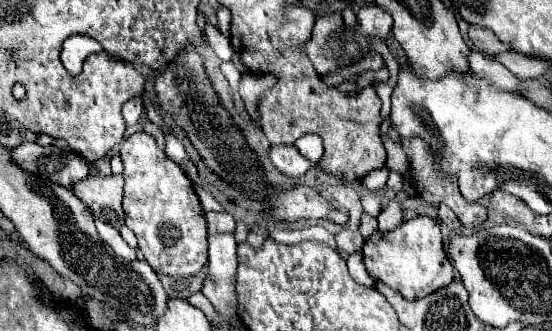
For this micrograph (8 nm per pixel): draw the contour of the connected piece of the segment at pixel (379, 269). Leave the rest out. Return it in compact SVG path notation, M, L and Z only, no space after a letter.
M431 217L409 219L401 227L387 233L375 231L363 245L363 259L367 273L373 279L391 285L409 301L431 295L453 281L453 265L443 251L439 221Z

